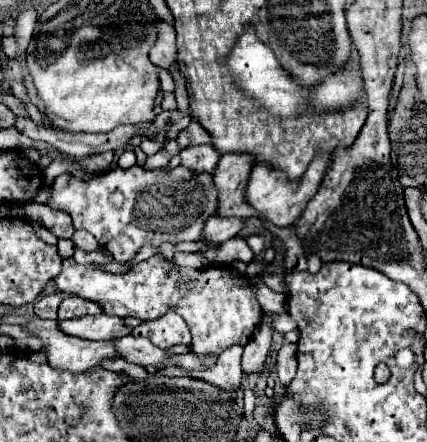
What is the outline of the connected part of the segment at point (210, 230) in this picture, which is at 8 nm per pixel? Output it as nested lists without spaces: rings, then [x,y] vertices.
[[[210,217],[210,221],[206,221],[204,225],[204,233],[202,239],[208,239],[212,243],[224,243],[226,239],[238,235],[244,227],[244,219],[238,217]]]

